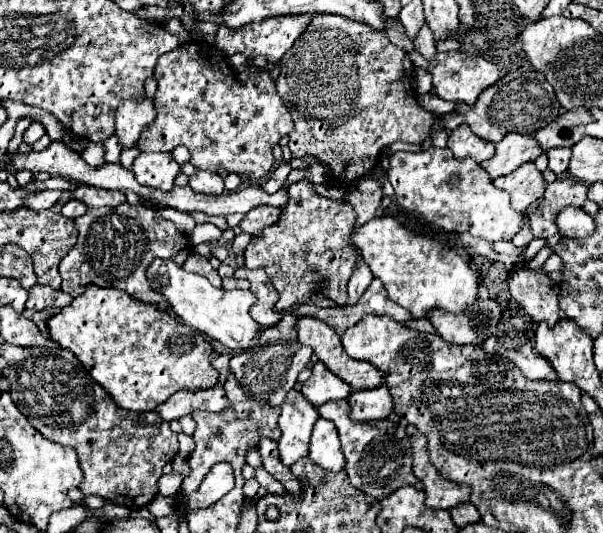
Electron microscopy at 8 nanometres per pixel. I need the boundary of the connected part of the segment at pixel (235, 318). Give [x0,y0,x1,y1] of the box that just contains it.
[147,259,259,351]

